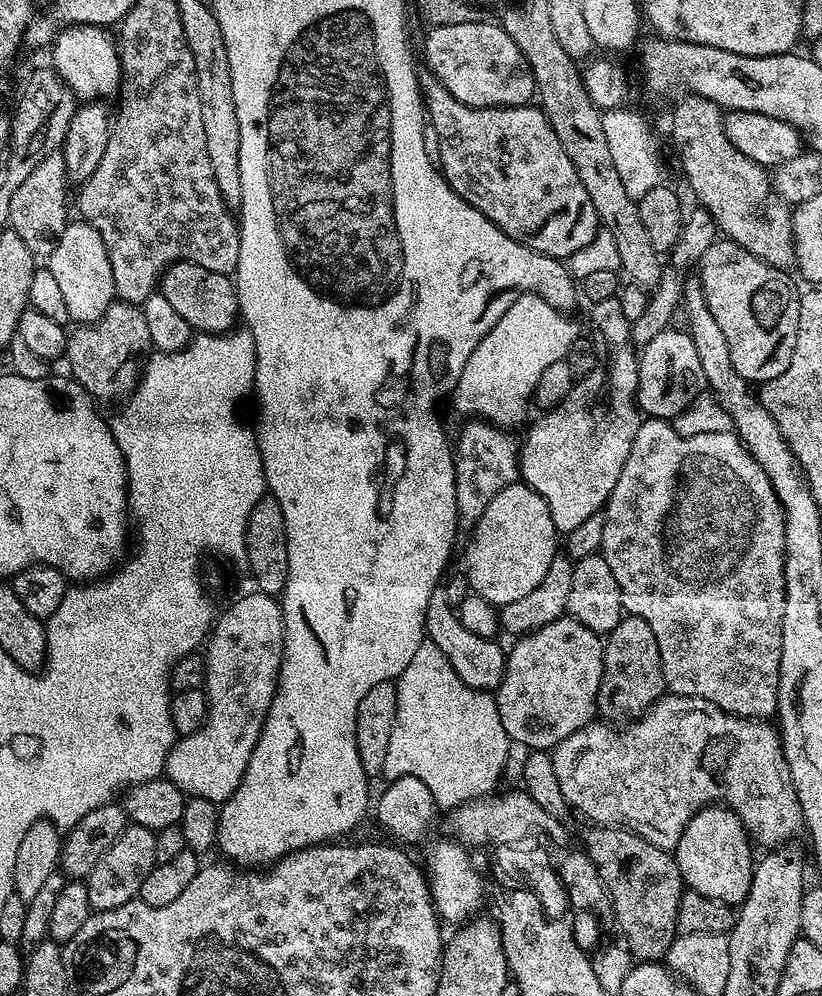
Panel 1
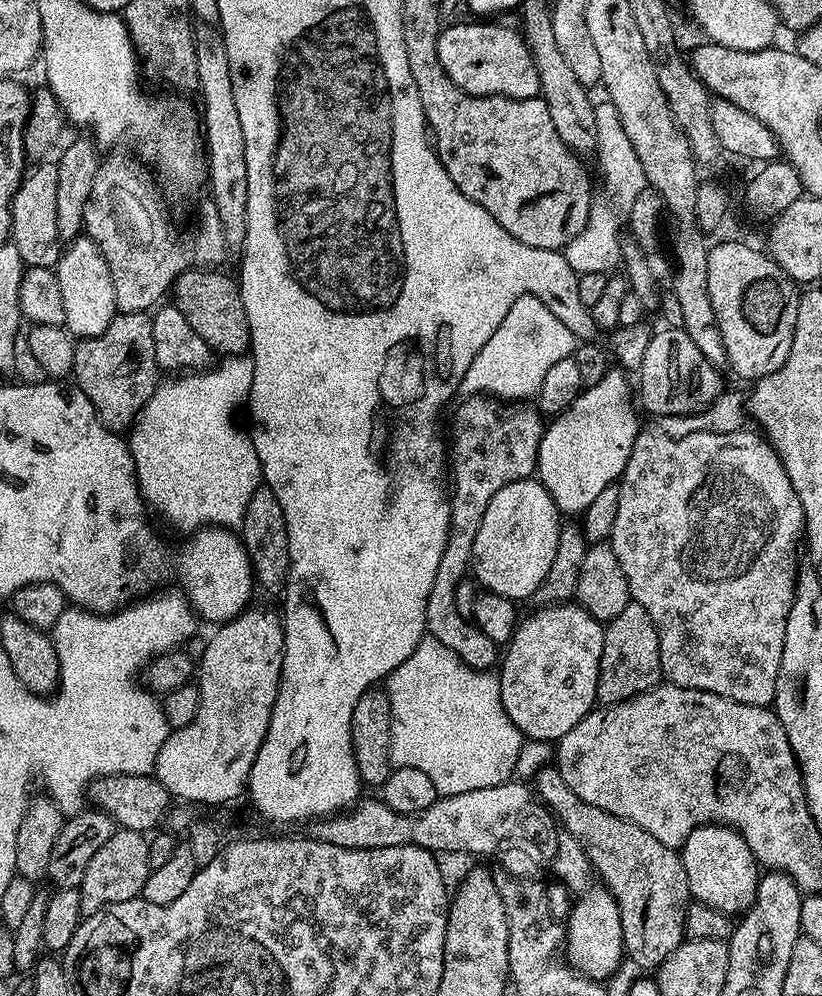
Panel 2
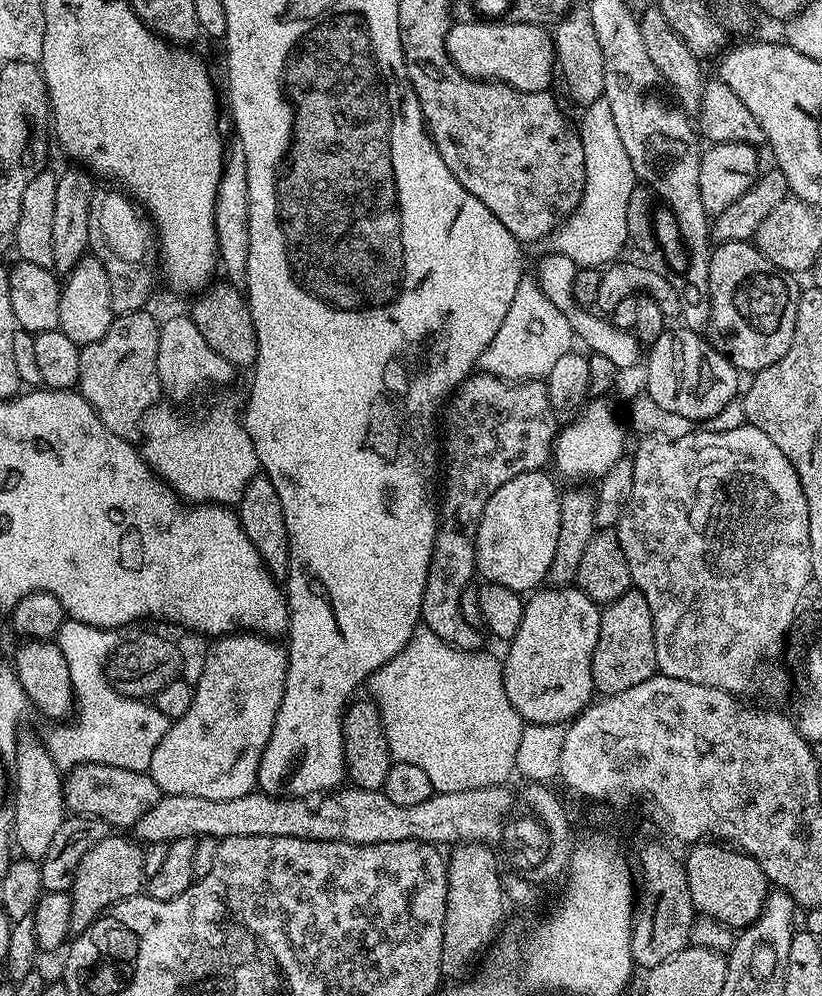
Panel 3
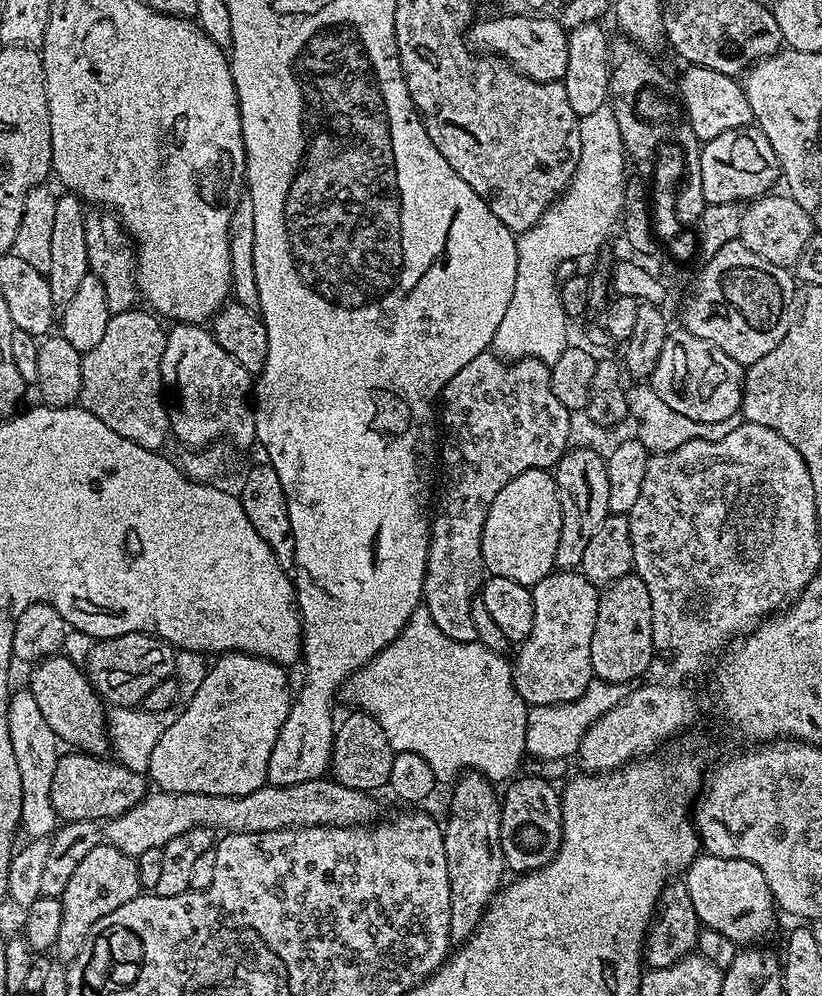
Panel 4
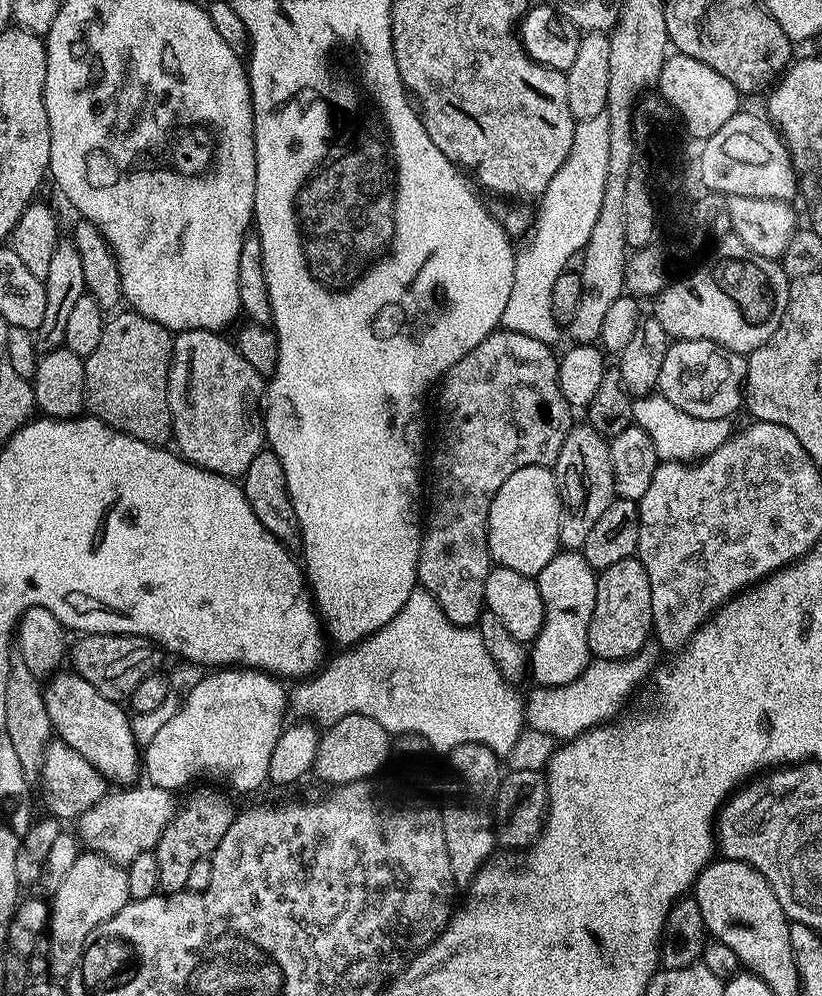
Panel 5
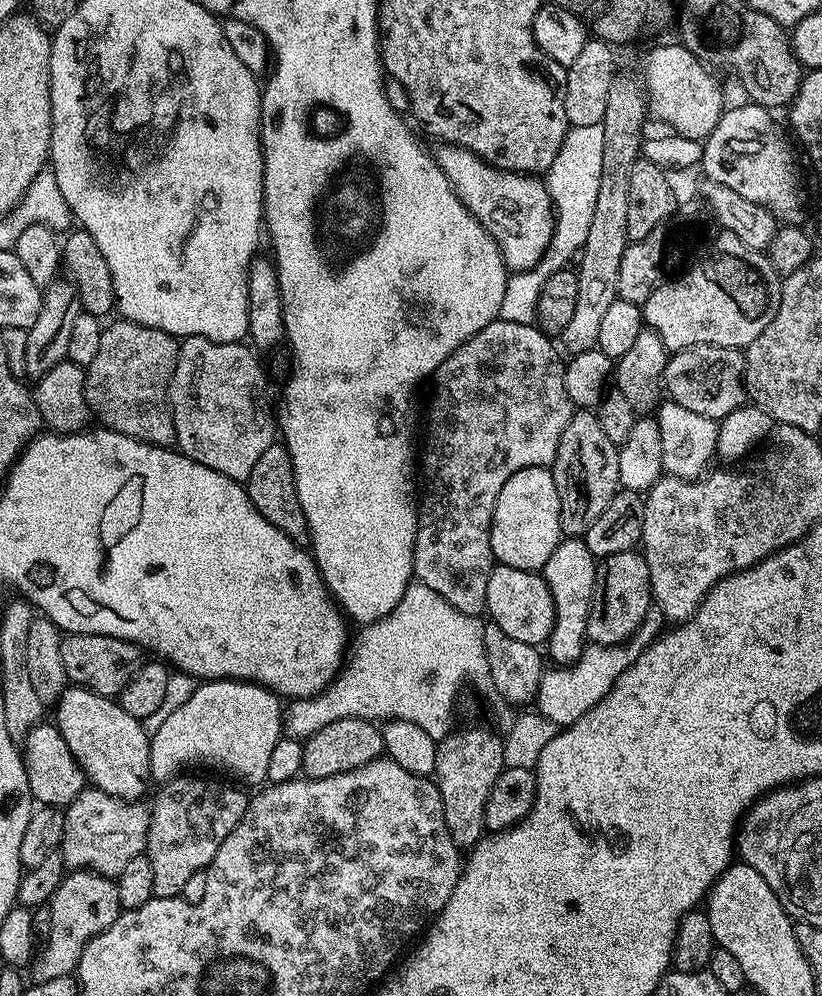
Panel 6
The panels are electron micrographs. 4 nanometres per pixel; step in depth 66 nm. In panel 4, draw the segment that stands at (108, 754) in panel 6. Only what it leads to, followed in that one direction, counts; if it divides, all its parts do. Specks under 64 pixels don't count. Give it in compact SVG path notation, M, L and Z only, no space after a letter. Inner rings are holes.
M57 654L39 661L33 668L36 669L28 676L32 683L30 690L57 741L64 743L65 740L68 746L87 752L89 756L104 756L110 748L106 708L81 665L66 655Z

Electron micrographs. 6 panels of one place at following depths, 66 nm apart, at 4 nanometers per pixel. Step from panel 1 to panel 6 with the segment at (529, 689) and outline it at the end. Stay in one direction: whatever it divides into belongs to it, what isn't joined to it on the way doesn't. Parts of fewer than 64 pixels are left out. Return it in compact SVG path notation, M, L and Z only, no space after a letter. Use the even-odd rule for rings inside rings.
M564 538L546 558L542 575L550 594L554 598L554 626L546 641L546 656L556 666L573 664L586 647L586 622L590 614L590 602L594 594L597 557L590 554L583 538Z

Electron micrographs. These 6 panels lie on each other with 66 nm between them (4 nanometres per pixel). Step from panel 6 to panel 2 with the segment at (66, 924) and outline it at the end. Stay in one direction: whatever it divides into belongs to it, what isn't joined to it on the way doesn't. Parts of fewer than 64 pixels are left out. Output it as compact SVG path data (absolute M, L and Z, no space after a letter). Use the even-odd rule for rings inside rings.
M117 827L110 842L106 842L106 846L102 846L102 850L98 850L94 858L90 858L90 866L86 866L86 874L82 874L79 887L85 914L97 912L118 902L135 900L140 896L142 886L154 867L152 852L148 849L148 839L145 833Z

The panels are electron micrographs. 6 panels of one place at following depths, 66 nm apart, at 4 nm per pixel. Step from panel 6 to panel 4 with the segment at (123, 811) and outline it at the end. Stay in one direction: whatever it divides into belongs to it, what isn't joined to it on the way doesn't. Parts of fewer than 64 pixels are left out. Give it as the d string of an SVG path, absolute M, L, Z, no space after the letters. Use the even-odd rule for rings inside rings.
M321 778L298 782L294 786L280 788L277 784L269 783L263 788L254 790L245 796L211 796L197 792L162 792L152 790L144 799L137 801L132 808L126 809L120 815L107 821L102 828L102 836L107 843L112 844L122 854L133 858L146 854L146 850L163 848L170 838L178 838L186 830L194 828L210 828L227 830L228 832L273 832L279 828L313 828L314 826L330 826L331 828L355 828L367 826L377 819L376 804L373 797L362 790L350 790L350 786L342 786L337 780Z

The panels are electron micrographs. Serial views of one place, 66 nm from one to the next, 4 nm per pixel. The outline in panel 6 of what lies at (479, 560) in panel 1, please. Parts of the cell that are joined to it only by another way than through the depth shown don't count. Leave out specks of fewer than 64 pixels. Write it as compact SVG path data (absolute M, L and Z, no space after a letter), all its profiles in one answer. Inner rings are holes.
M523 468L502 486L492 515L490 546L496 564L514 566L514 570L540 572L546 558L560 544L560 499L558 486L548 468Z

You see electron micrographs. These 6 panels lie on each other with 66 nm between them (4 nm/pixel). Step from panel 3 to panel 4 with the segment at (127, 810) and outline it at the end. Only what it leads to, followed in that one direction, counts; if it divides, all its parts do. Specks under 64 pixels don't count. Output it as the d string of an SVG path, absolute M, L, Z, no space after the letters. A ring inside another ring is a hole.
M68 750L61 755L54 770L51 801L54 802L54 810L61 821L107 822L144 799L149 788L145 773L130 770L112 758L89 756L87 752Z

